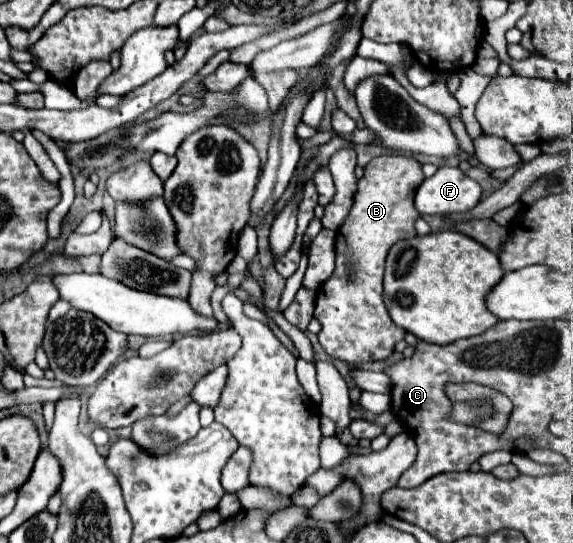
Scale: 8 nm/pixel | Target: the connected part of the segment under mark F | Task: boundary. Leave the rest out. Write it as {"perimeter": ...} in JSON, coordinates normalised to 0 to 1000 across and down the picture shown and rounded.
{"perimeter":[[[770,306],[759,324],[742,328],[724,357],[724,383],[735,394],[784,394],[825,383],[839,365],[839,343],[801,309]]]}

